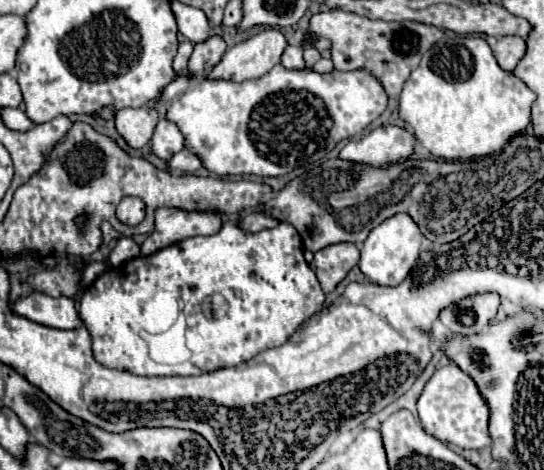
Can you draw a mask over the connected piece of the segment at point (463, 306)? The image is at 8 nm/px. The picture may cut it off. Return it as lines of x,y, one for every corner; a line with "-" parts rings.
492,292
474,294
444,308
440,312
440,320
450,332
476,334
490,324
490,320
496,316
498,306
500,306
498,294

